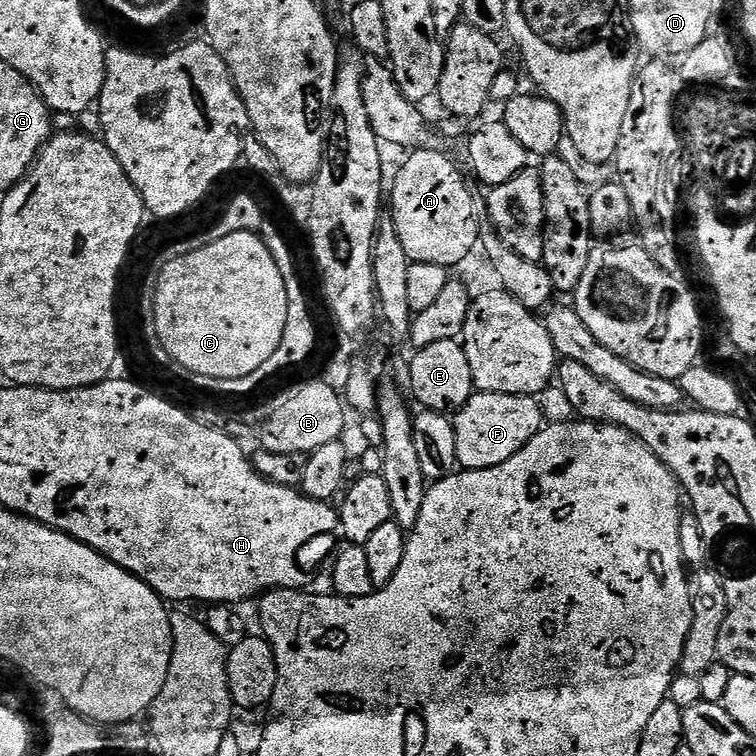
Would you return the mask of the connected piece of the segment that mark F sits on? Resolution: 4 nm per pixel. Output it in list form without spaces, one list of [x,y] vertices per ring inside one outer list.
[[[473,391],[452,420],[454,442],[458,442],[458,465],[464,470],[498,466],[514,458],[545,424],[539,399],[535,396]]]

